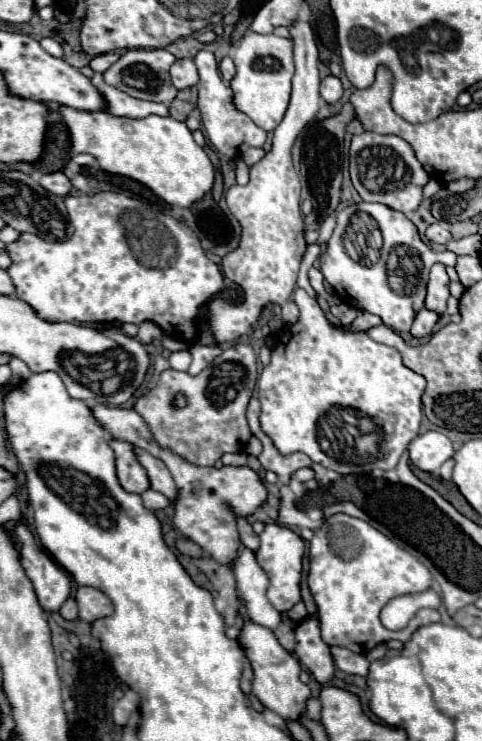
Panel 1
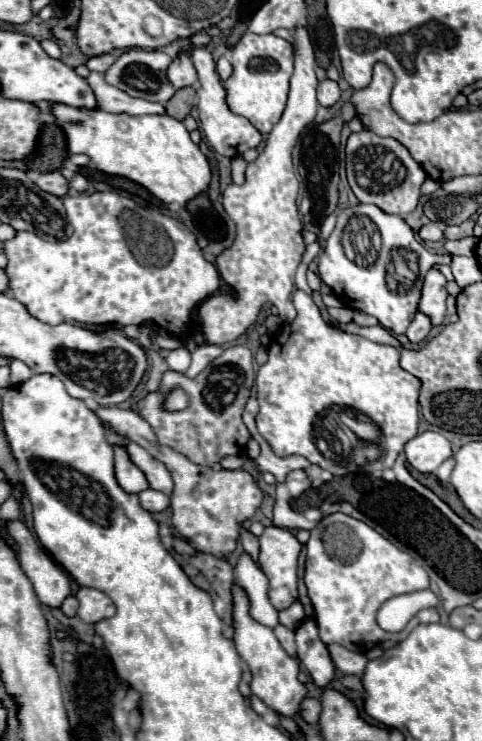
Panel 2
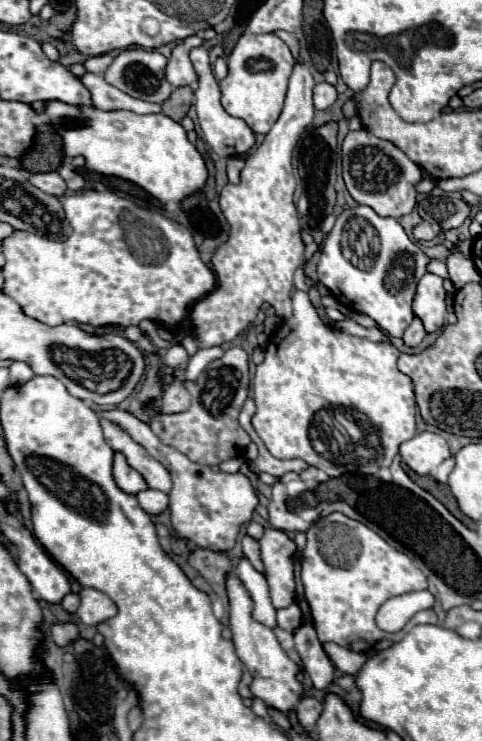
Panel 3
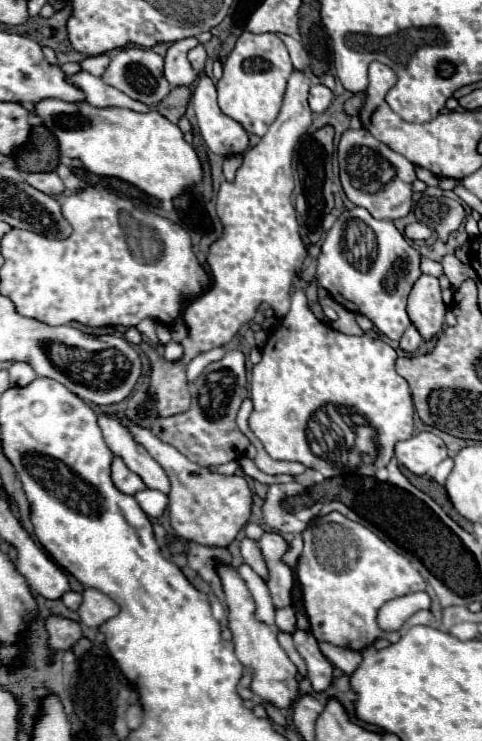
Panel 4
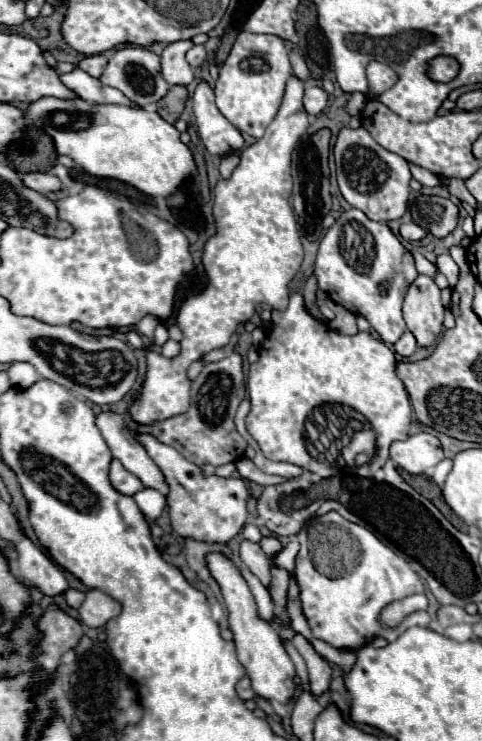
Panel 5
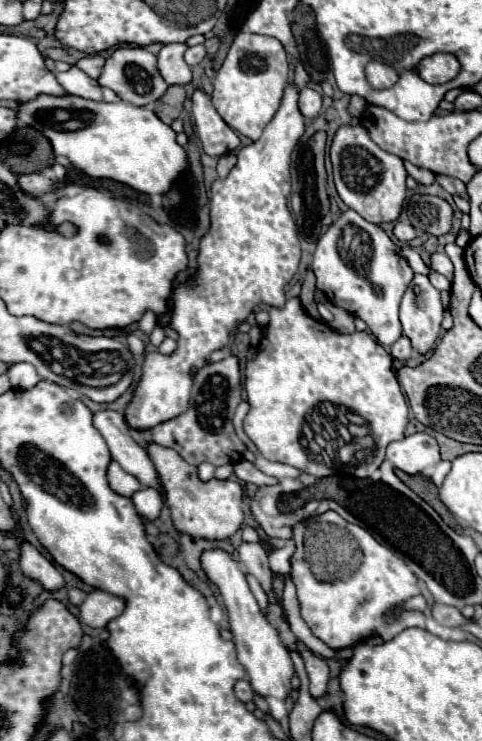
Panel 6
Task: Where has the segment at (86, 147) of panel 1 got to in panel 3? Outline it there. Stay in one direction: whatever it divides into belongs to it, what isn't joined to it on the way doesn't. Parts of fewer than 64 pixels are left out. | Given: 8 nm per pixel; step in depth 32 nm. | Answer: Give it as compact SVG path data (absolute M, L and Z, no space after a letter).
M46 102L44 114L62 140L64 156L82 156L92 172L124 178L160 202L180 202L200 190L208 178L204 158L188 142L184 128L164 114L132 114L128 110L96 110L94 106L72 106Z

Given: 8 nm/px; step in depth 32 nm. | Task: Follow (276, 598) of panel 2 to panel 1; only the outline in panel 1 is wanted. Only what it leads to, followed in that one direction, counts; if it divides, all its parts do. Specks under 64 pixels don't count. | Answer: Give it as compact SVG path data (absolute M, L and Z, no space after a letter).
M268 524L264 532L260 534L260 548L256 554L258 564L270 578L270 588L268 588L268 600L272 606L280 612L290 610L296 602L300 602L300 572L302 572L302 554L304 554L306 544L300 540L298 534L294 534L286 526L278 524Z

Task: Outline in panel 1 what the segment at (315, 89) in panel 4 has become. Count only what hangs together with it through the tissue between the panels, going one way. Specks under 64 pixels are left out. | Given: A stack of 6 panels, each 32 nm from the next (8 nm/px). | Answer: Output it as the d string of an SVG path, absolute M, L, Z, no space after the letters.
M326 76L320 84L320 98L326 102L326 104L334 104L342 98L342 84L338 78L334 76Z

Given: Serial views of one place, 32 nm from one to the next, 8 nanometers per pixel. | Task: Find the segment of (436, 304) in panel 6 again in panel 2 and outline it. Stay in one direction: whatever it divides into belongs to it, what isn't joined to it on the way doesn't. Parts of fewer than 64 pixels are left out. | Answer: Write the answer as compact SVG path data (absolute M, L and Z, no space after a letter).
M430 270L422 280L422 294L418 300L418 312L422 312L424 316L430 318L432 328L440 326L446 318L448 292L444 286L446 286L446 278L436 270Z

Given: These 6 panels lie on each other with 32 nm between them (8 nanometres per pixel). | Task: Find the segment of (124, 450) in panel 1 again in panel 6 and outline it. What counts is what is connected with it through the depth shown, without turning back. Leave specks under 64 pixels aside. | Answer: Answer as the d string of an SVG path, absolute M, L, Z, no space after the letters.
M110 462L108 466L108 484L116 494L126 496L126 498L130 498L134 492L142 488L142 484L132 474L124 472L118 462Z

